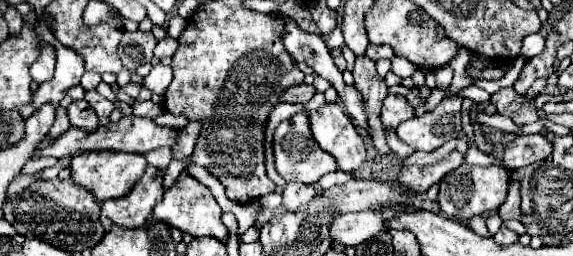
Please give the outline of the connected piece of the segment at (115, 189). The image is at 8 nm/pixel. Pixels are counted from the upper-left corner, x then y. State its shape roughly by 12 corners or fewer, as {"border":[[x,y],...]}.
{"border":[[80,153],[72,181],[98,203],[120,199],[142,179],[138,153]]}

